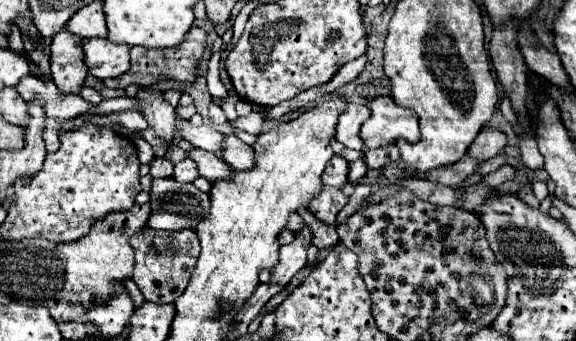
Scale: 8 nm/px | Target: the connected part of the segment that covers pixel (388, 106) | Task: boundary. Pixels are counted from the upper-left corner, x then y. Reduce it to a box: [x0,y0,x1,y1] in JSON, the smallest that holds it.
[359,97,419,149]

